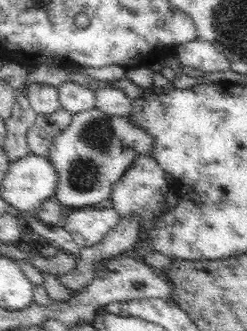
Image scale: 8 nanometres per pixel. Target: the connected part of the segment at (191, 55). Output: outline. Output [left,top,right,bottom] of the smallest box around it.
[175,40,231,72]

